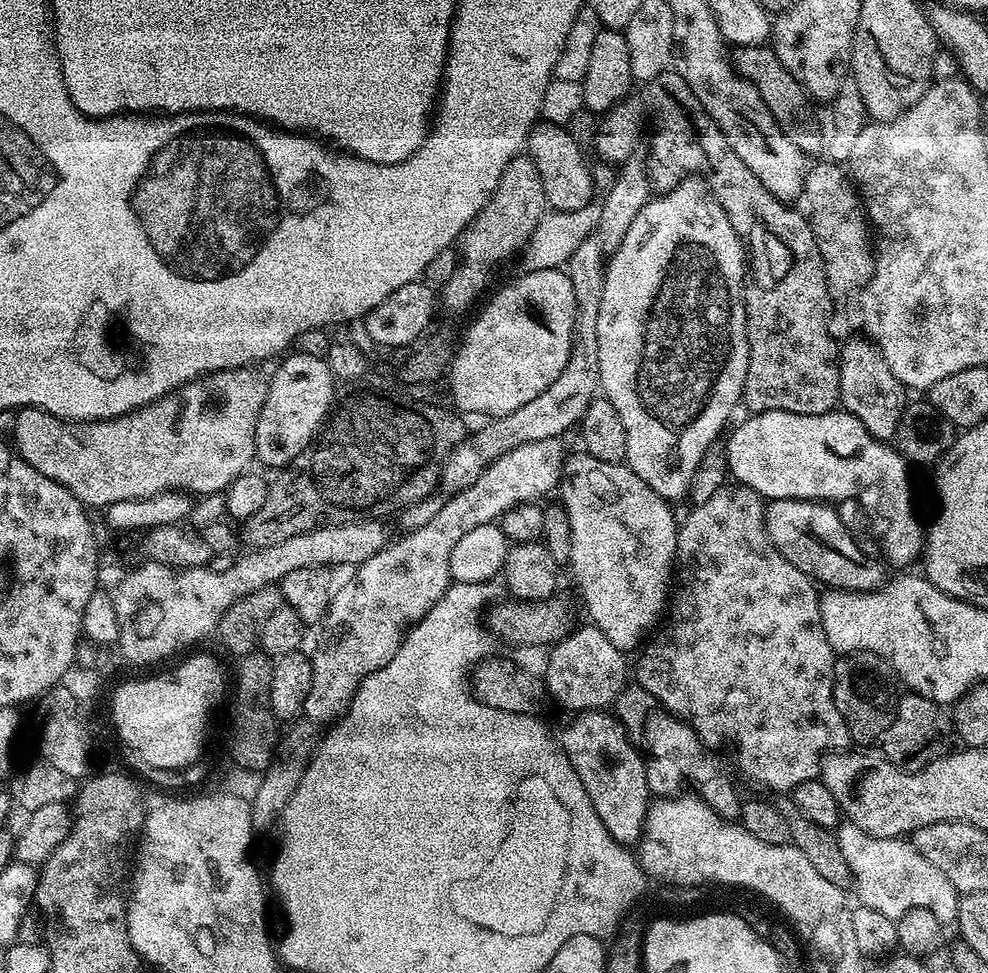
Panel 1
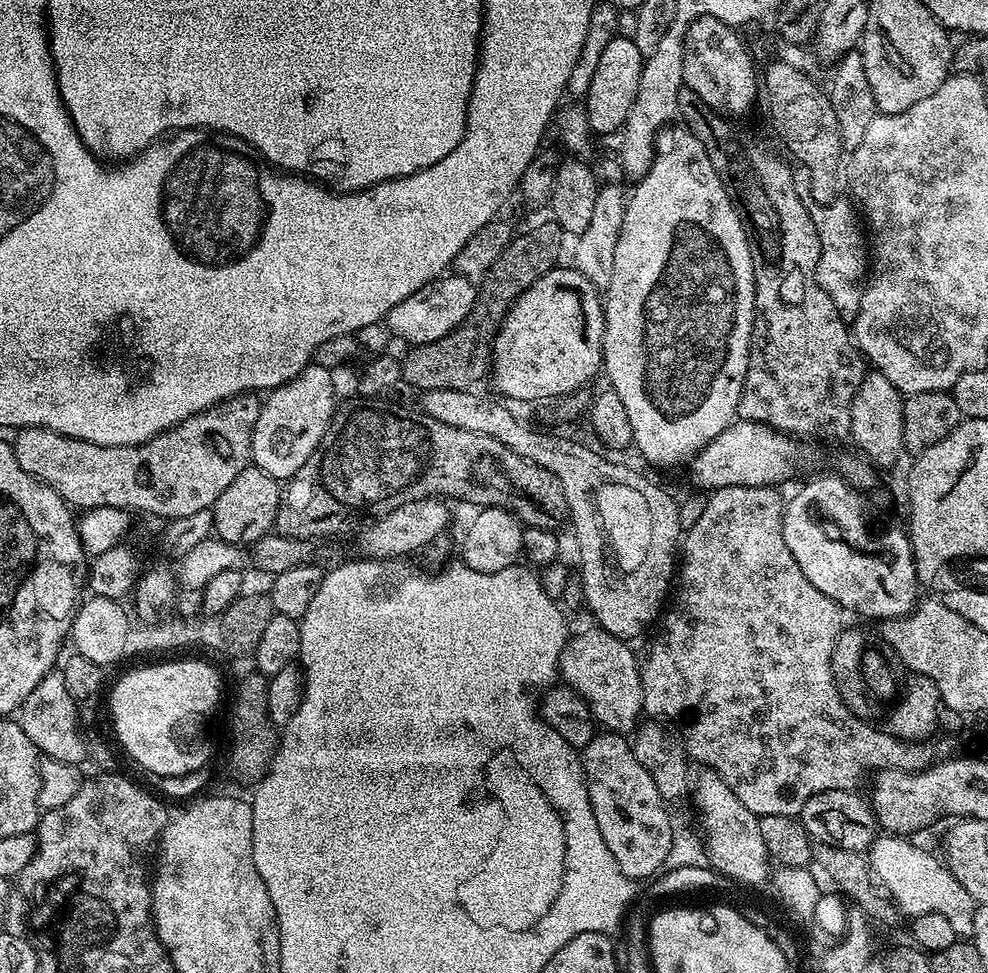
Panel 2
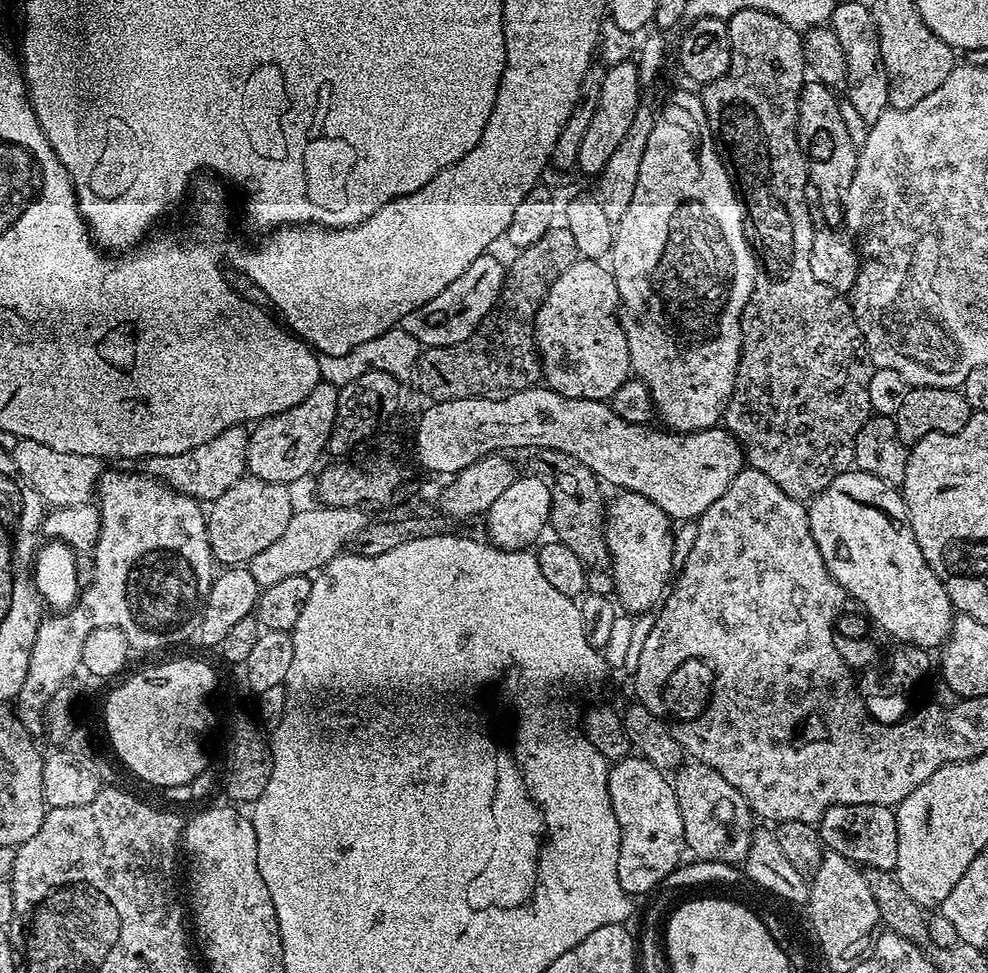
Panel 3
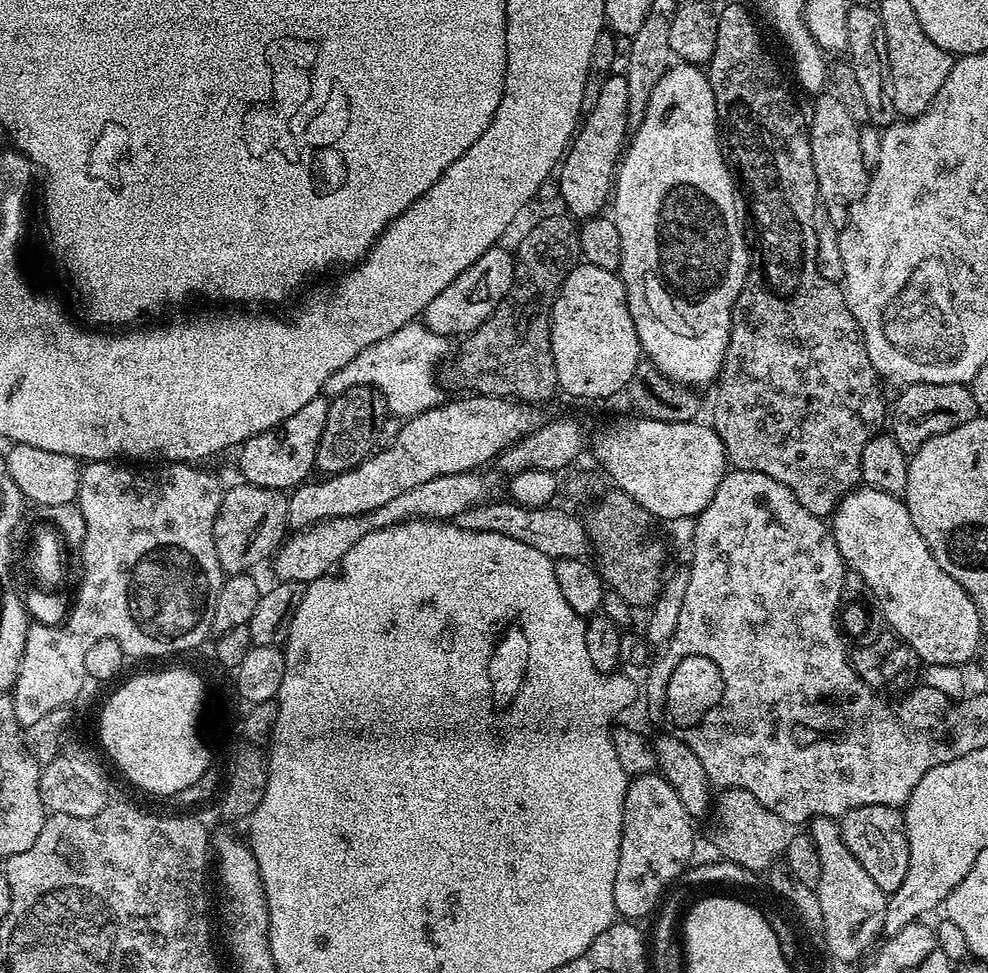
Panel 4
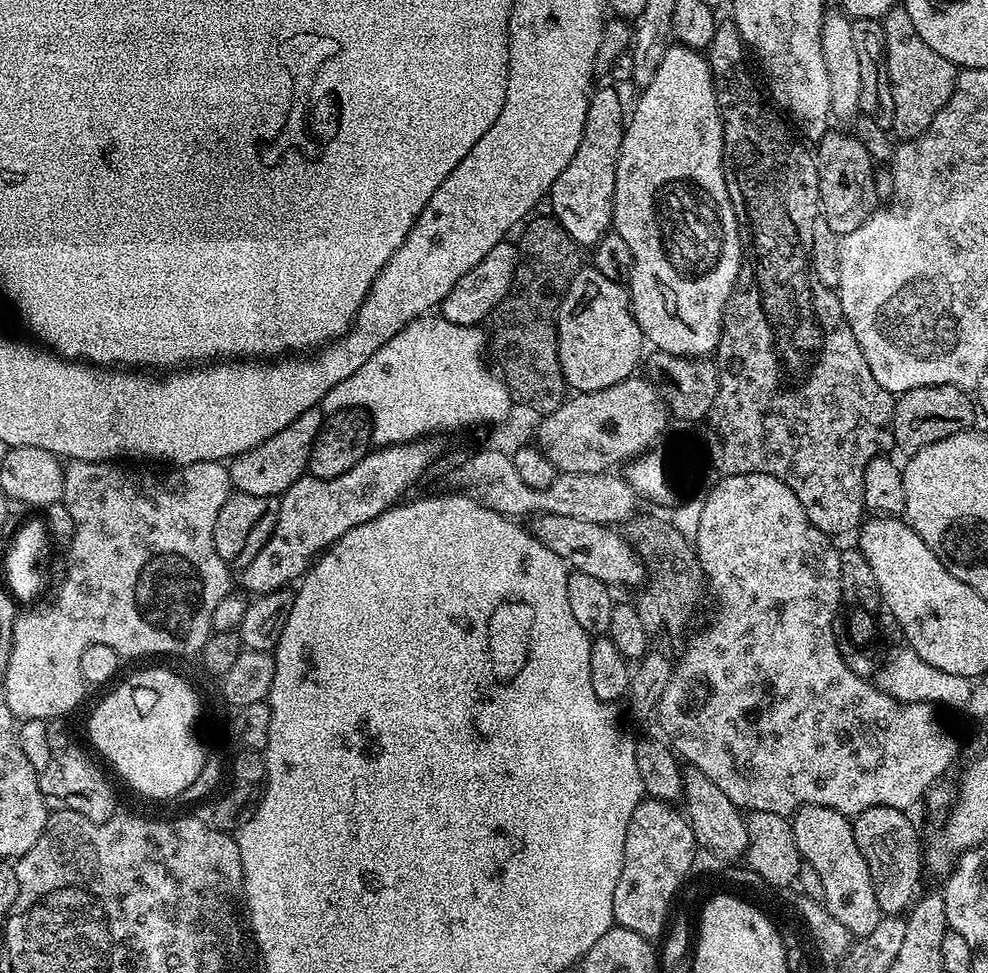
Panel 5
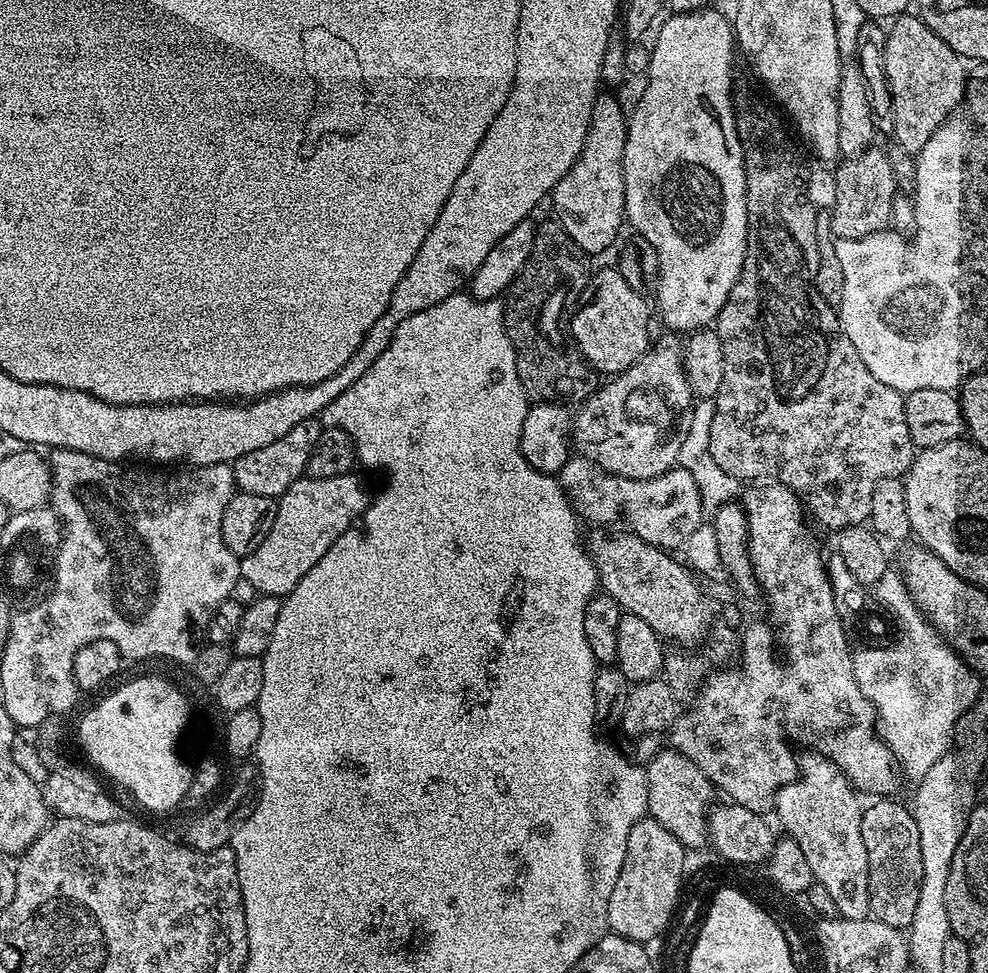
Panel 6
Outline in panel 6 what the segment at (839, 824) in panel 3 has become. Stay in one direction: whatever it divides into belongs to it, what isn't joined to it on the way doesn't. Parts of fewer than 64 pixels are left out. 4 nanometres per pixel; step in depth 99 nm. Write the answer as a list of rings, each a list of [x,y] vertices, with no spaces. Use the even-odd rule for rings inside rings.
[[[892,798],[873,799],[876,801],[860,814],[868,863],[868,910],[878,922],[907,930],[922,886],[922,845],[918,842],[918,822],[914,822],[911,811],[888,799]]]

